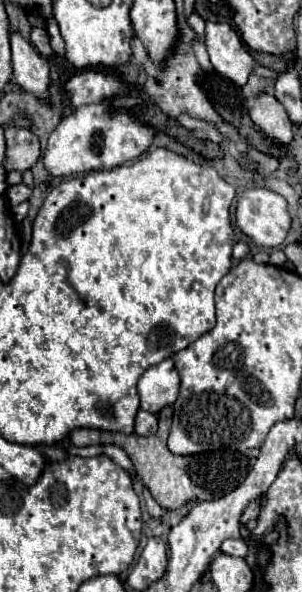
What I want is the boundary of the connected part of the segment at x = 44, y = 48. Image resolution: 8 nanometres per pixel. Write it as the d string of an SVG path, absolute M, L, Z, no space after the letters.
M32 26L30 42L38 48L38 52L40 52L42 56L46 56L46 58L52 56L52 48L50 48L50 44L48 44L48 34L46 34L44 28L40 28L40 26Z

